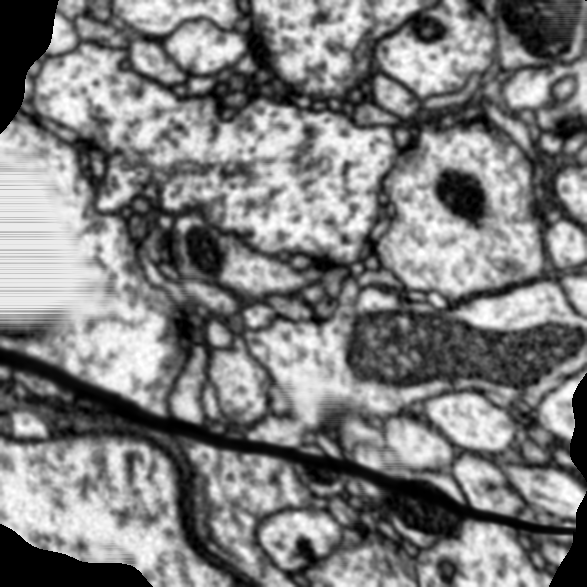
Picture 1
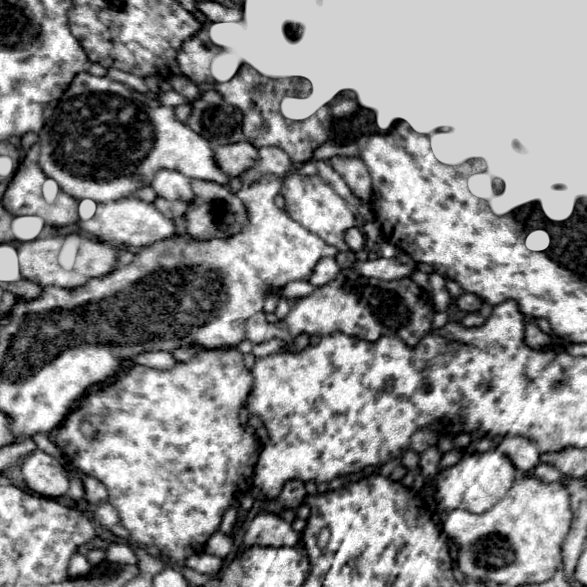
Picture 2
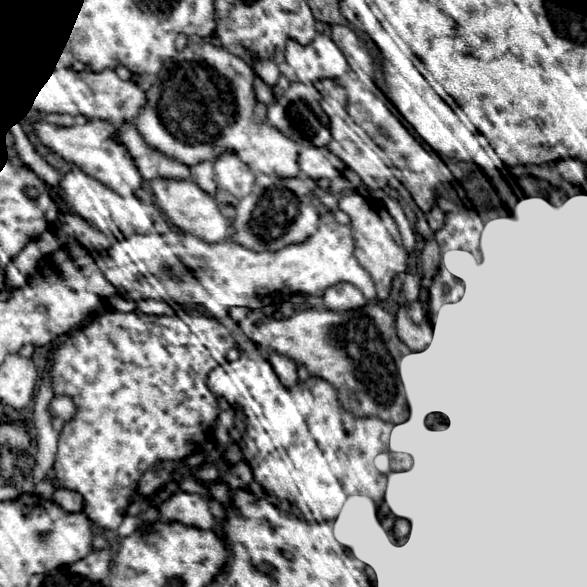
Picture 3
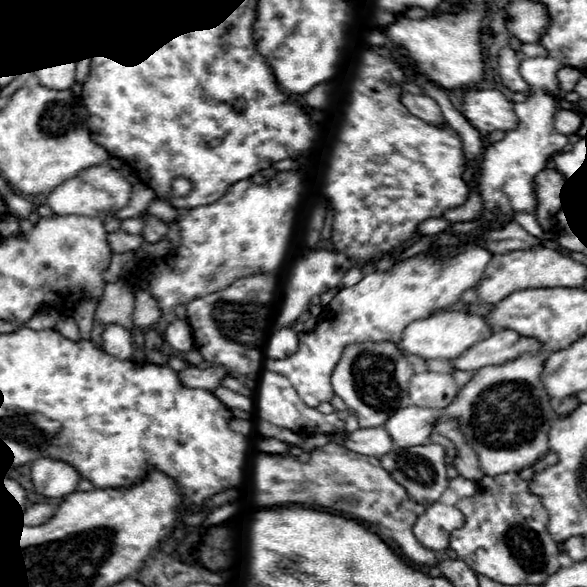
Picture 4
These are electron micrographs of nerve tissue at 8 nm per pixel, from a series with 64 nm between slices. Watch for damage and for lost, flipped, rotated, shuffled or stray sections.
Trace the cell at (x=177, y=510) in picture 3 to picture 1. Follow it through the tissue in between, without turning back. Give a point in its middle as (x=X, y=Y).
(x=392, y=96)

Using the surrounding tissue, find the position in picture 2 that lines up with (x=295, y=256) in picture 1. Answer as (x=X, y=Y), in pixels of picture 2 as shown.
(x=309, y=337)

